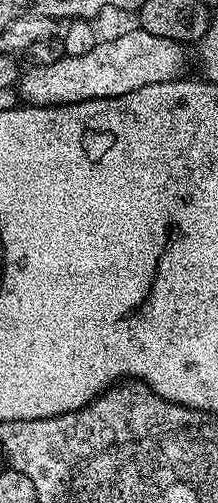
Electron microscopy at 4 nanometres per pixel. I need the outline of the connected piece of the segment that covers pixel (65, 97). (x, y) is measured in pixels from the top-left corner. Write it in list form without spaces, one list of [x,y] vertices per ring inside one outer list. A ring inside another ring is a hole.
[[[141,28],[134,29],[127,30],[124,34],[109,39],[108,42],[96,41],[93,49],[82,56],[72,58],[65,56],[61,60],[57,60],[57,64],[31,66],[28,74],[26,71],[17,83],[18,97],[29,106],[64,106],[70,102],[125,96],[125,92],[137,92],[137,88],[145,88],[149,84],[174,82],[184,73],[183,65],[187,62],[187,54],[183,51],[186,50],[184,43],[153,36]]]

